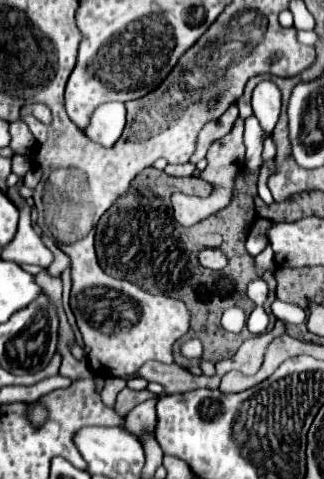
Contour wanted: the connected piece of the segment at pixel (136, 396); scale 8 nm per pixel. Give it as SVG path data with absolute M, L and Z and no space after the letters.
M125 387L119 395L117 395L117 401L115 401L115 413L119 415L127 415L135 405L147 401L147 399L153 399L155 395L151 391L133 391L129 387Z

